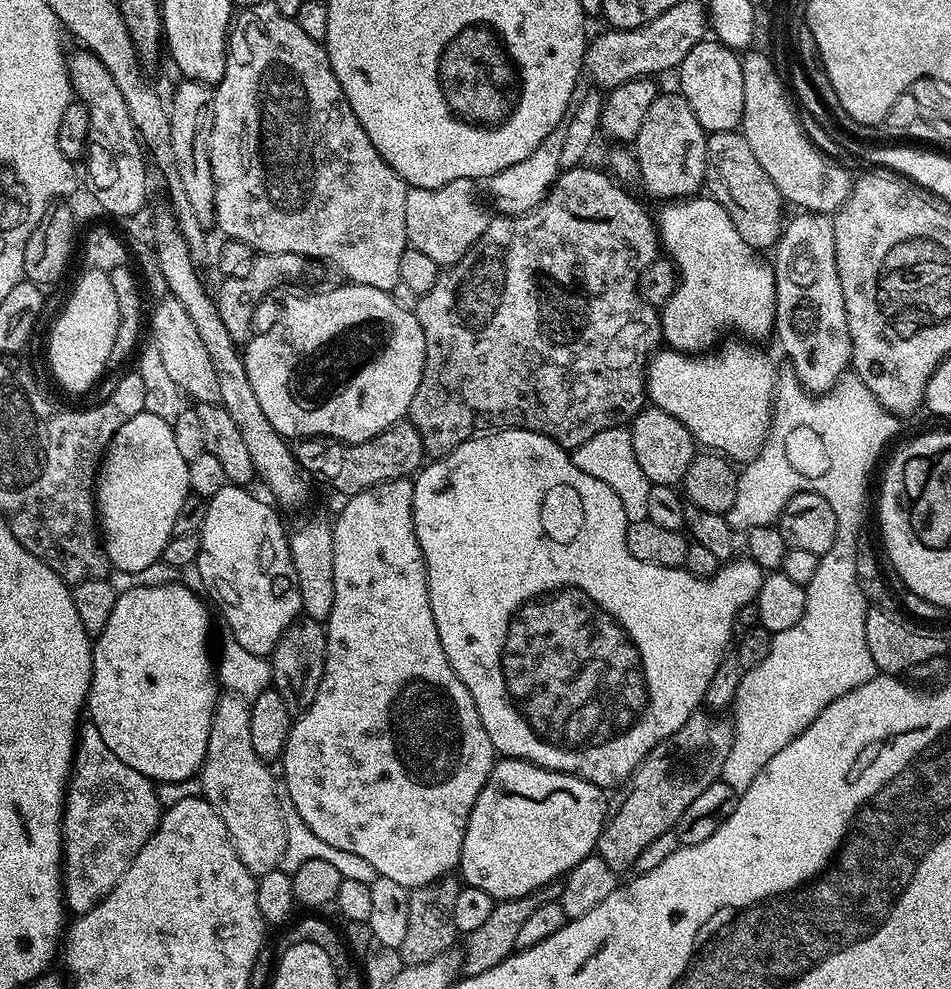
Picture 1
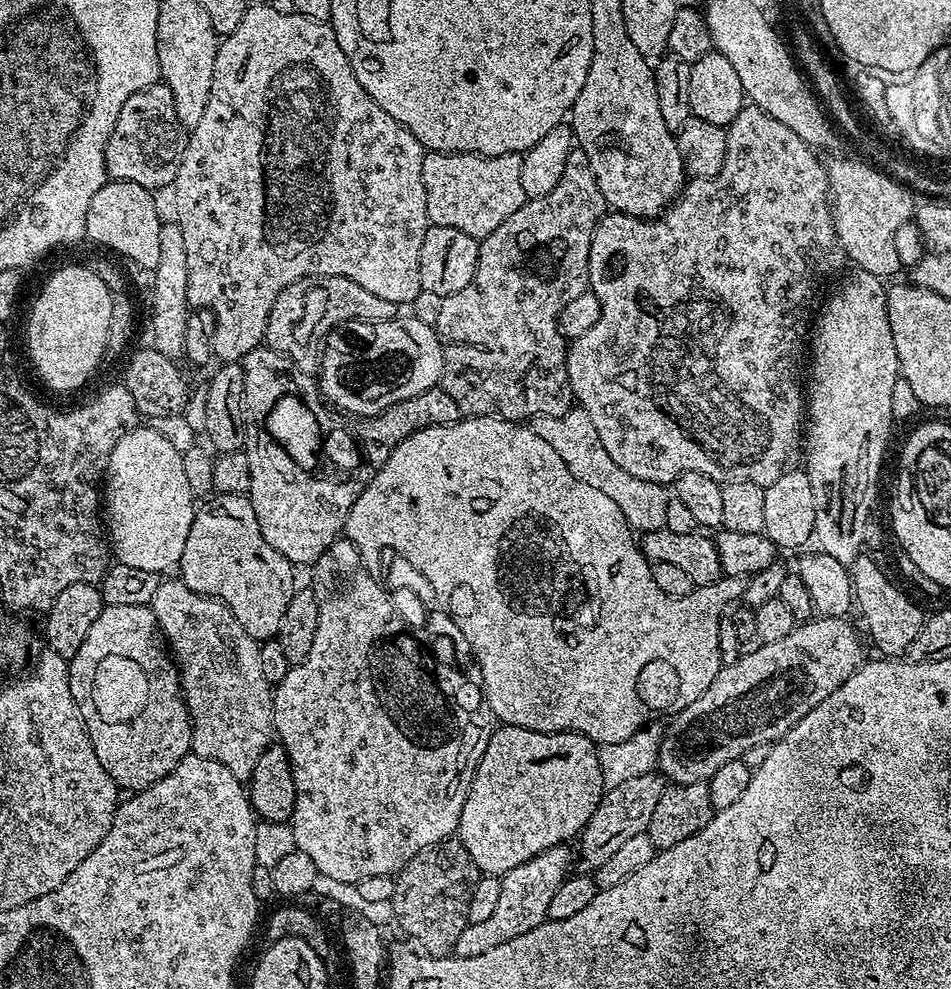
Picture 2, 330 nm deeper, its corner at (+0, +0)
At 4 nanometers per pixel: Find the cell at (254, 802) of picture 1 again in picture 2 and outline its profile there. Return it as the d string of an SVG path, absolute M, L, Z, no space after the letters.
M179 578L165 579L150 607L180 673L180 691L190 721L191 751L222 762L234 778L248 782L257 775L262 754L274 740L274 688L262 674L260 644L242 630L220 600L190 590Z

